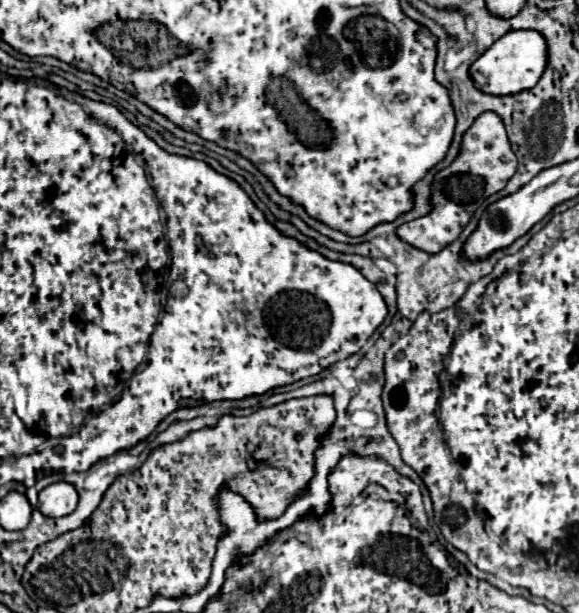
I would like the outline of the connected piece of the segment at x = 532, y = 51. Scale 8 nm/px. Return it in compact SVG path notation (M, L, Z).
M518 29L508 31L484 55L480 55L472 63L470 73L476 79L476 87L480 91L490 95L512 95L524 89L532 89L542 77L546 63L548 63L548 47L544 35L532 29Z

